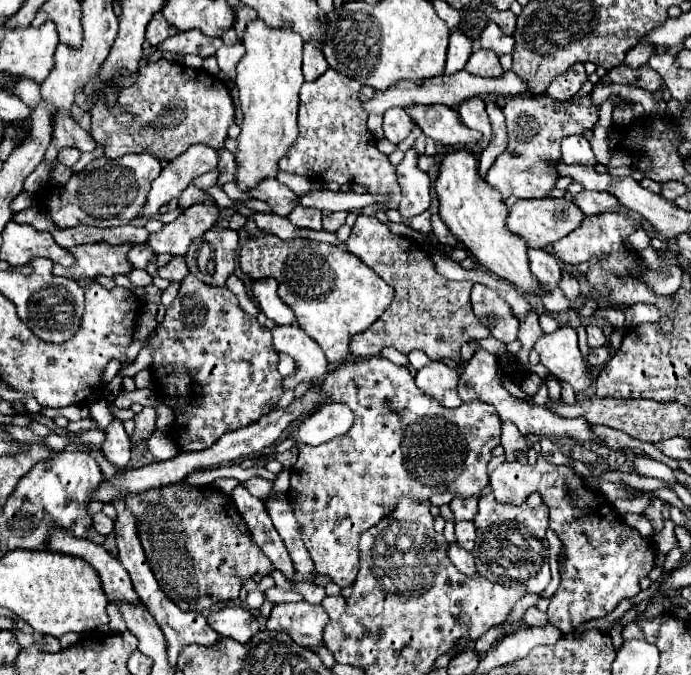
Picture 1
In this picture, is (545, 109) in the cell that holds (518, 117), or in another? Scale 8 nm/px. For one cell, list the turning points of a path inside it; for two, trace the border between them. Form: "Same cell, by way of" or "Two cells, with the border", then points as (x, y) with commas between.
Same cell, by way of (527, 106)

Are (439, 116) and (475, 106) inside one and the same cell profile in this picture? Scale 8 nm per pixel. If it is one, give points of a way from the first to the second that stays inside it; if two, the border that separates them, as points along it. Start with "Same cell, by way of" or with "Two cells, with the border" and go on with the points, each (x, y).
Two cells, with the border (456, 107), (461, 122), (464, 123), (464, 125), (468, 127), (468, 129), (479, 131), (482, 134), (482, 138), (479, 140), (479, 144), (477, 147)

